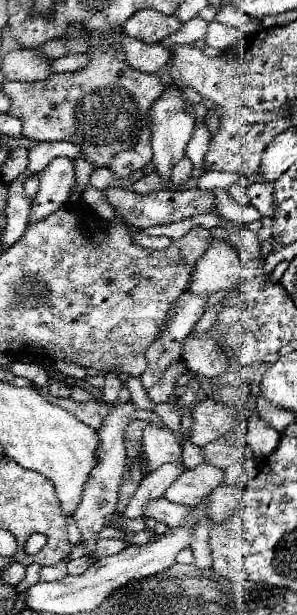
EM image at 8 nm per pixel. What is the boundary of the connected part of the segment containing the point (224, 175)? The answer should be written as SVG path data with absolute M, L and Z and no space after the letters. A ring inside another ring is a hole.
M206 170L200 178L198 178L198 188L202 190L214 190L214 188L230 188L234 182L238 182L240 176L232 174L232 172L214 172L214 170Z

